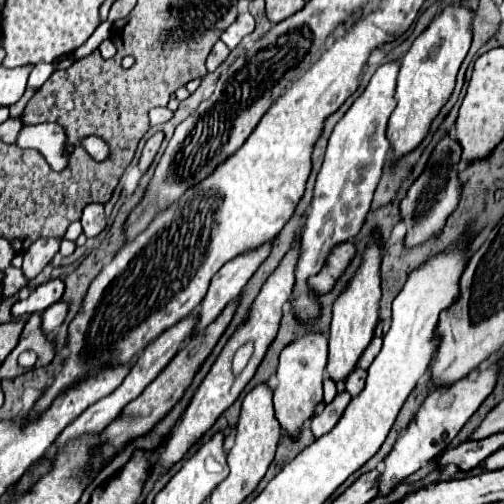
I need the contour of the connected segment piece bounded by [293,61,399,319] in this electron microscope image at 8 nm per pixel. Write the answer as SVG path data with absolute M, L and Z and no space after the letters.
M387 61L385 65L381 65L373 73L365 91L355 99L355 103L341 117L341 121L335 125L329 137L325 161L317 175L309 219L301 233L301 257L295 269L297 295L293 299L293 307L301 319L315 317L319 311L317 303L313 301L313 293L307 289L307 277L321 271L325 257L337 243L349 241L357 235L371 207L373 191L381 177L383 161L389 149L385 133L387 133L389 115L393 113L395 107L397 71L399 71L399 61Z

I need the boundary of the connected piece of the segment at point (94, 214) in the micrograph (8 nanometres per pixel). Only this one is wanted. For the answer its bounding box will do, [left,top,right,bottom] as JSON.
[81,203,105,239]

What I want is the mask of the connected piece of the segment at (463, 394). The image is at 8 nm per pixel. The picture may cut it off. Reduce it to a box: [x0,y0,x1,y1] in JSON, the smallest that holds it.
[379,361,497,495]

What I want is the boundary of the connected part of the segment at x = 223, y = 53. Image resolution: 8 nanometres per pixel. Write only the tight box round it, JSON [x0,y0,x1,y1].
[207,39,229,71]

